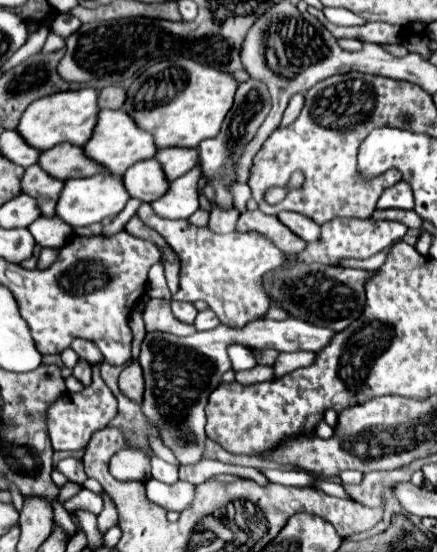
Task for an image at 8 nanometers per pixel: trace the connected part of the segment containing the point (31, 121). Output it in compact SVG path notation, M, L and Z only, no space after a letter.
M81 88L81 90L57 92L57 94L41 98L41 100L35 100L23 112L17 130L37 150L49 150L49 148L53 148L61 142L71 142L71 144L77 144L77 146L85 146L87 140L93 134L95 124L97 124L97 114L99 114L97 96L99 96L99 90Z

